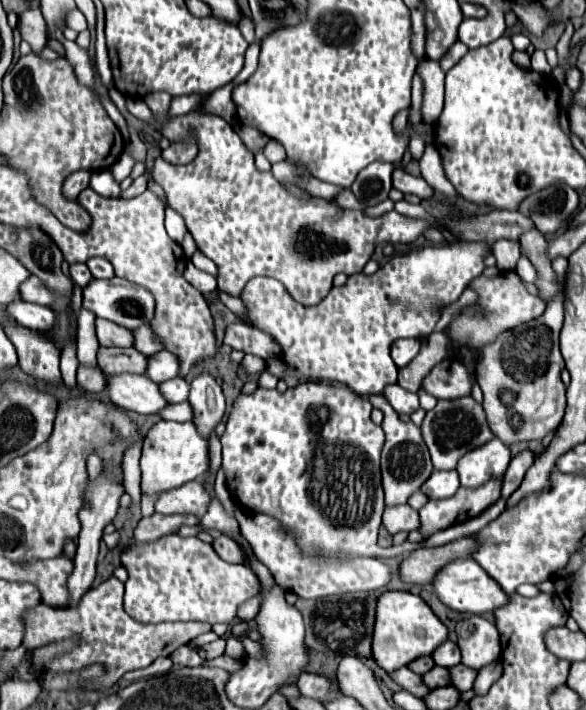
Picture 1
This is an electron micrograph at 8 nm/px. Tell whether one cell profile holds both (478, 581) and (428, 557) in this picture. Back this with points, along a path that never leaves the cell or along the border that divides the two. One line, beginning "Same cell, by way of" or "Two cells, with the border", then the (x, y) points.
Two cells, with the border (431, 586), (437, 572), (445, 564), (459, 558), (471, 558)

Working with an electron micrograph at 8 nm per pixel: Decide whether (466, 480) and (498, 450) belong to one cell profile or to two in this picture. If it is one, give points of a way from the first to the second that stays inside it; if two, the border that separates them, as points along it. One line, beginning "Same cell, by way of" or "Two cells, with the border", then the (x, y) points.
Same cell, by way of (463, 477), (486, 453)

